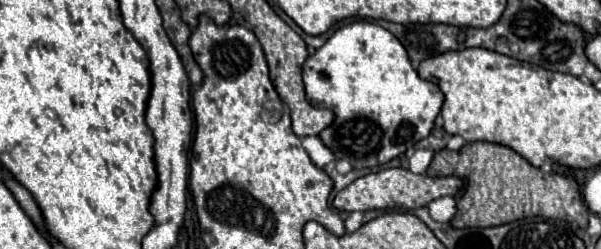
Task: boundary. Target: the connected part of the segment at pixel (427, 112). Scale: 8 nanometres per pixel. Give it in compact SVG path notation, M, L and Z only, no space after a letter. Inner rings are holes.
M362 20L340 26L324 42L324 46L306 58L302 76L308 102L316 108L330 108L336 116L334 122L318 134L318 138L334 152L338 160L348 160L356 170L382 166L426 138L444 102L440 88L434 82L422 80L412 68L406 48L396 36L378 24Z

